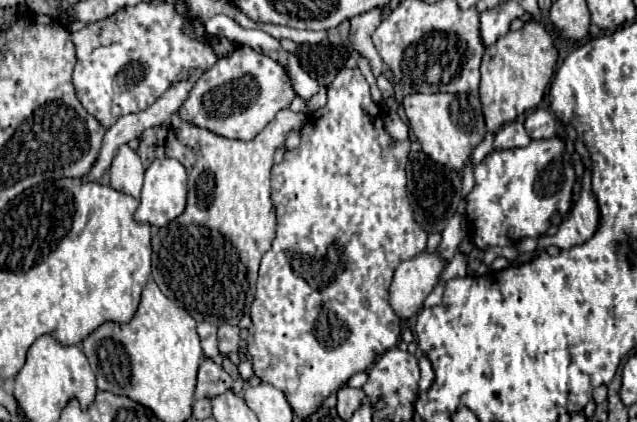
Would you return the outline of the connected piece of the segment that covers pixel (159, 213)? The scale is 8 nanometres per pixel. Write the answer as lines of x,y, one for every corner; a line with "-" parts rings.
173,158
155,160
145,170
145,184
141,190
141,200
135,212
135,220
139,224
151,224
155,228
163,228
185,210
185,204
187,204
187,172
183,164

